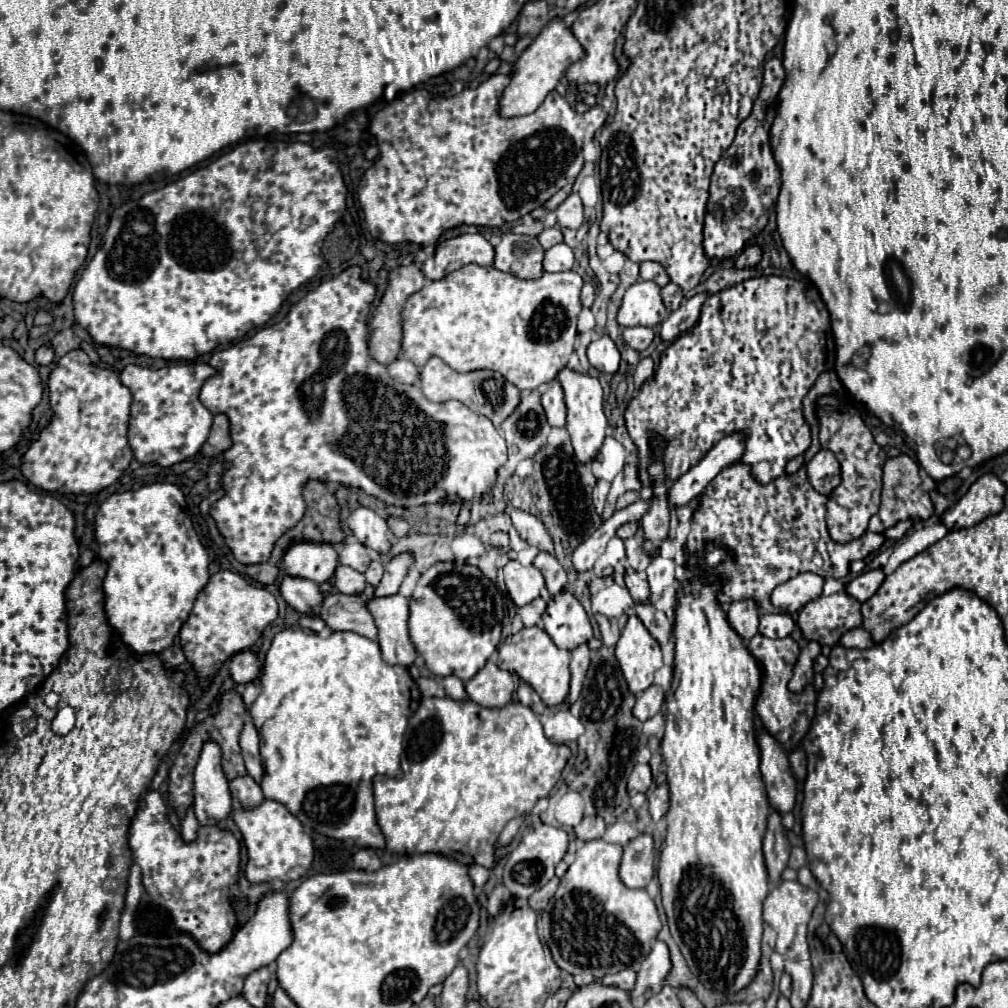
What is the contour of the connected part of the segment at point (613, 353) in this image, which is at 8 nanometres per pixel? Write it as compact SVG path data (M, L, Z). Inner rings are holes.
M603 335L601 339L593 341L589 347L587 347L587 359L591 363L591 367L595 367L599 373L607 375L607 373L617 373L619 369L619 361L621 361L621 355L619 355L619 349L615 347L615 343Z

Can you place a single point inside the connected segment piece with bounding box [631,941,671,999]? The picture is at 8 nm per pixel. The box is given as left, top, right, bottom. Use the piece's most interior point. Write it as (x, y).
(654, 970)

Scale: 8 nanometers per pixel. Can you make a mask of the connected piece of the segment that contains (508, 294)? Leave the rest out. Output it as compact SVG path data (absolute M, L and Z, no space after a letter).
M463 265L461 269L449 273L447 277L439 279L439 281L425 281L423 289L413 293L405 305L403 305L403 339L401 339L401 355L409 361L413 361L417 367L423 367L431 357L439 357L443 359L451 369L459 371L459 373L467 373L467 371L475 371L475 369L491 369L501 373L507 381L511 381L517 389L537 389L541 383L553 381L559 373L561 367L567 365L569 355L573 351L575 345L575 337L577 337L577 315L581 311L581 301L579 301L579 293L581 293L581 285L583 279L579 273L575 271L563 271L563 273L543 273L537 279L519 279L519 277L511 277L511 273L499 273L495 267L481 267L481 265Z

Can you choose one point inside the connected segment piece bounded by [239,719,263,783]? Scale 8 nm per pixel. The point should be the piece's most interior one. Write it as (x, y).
(249, 741)

